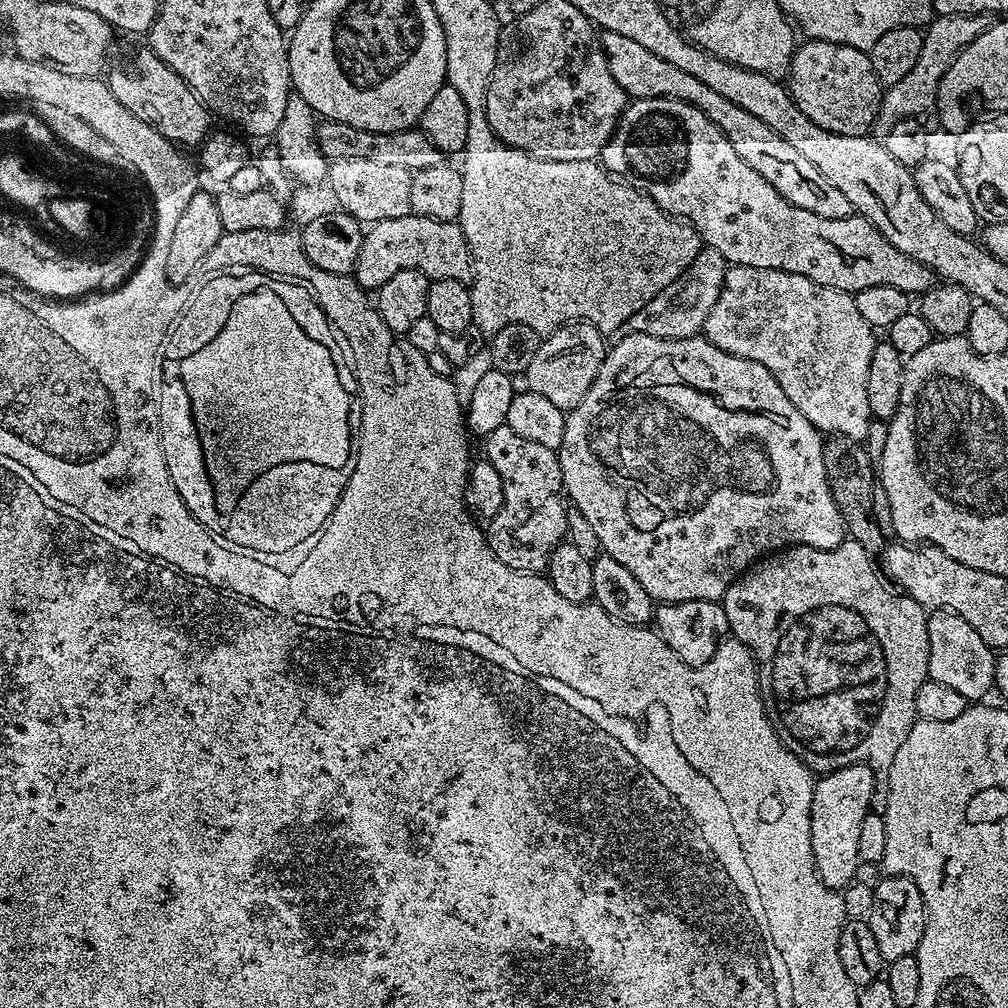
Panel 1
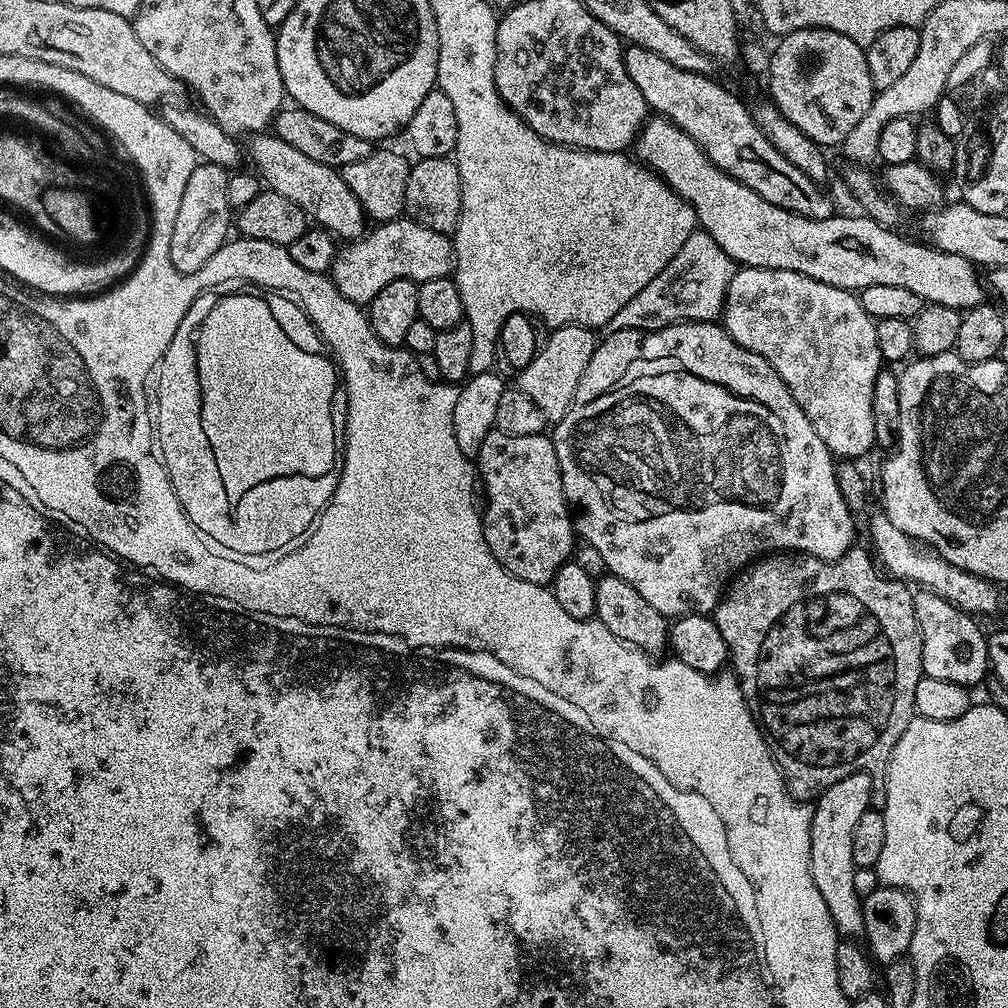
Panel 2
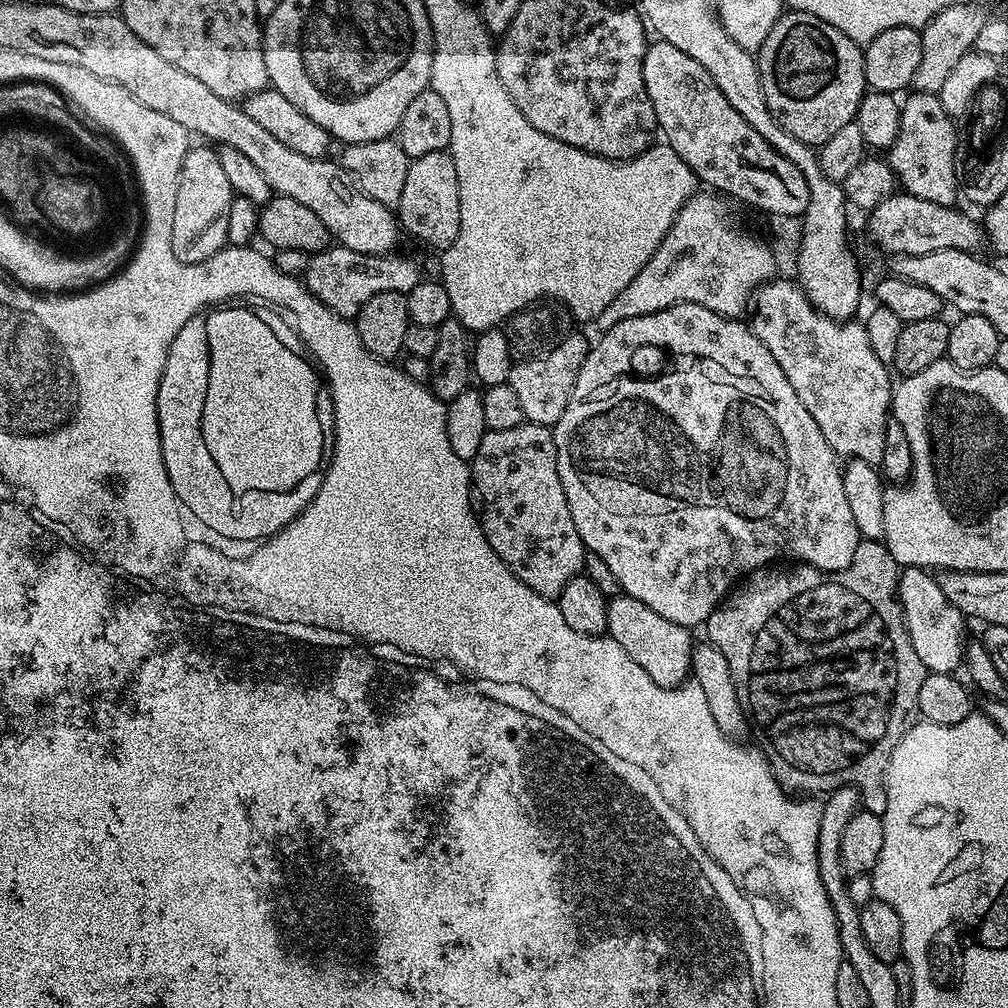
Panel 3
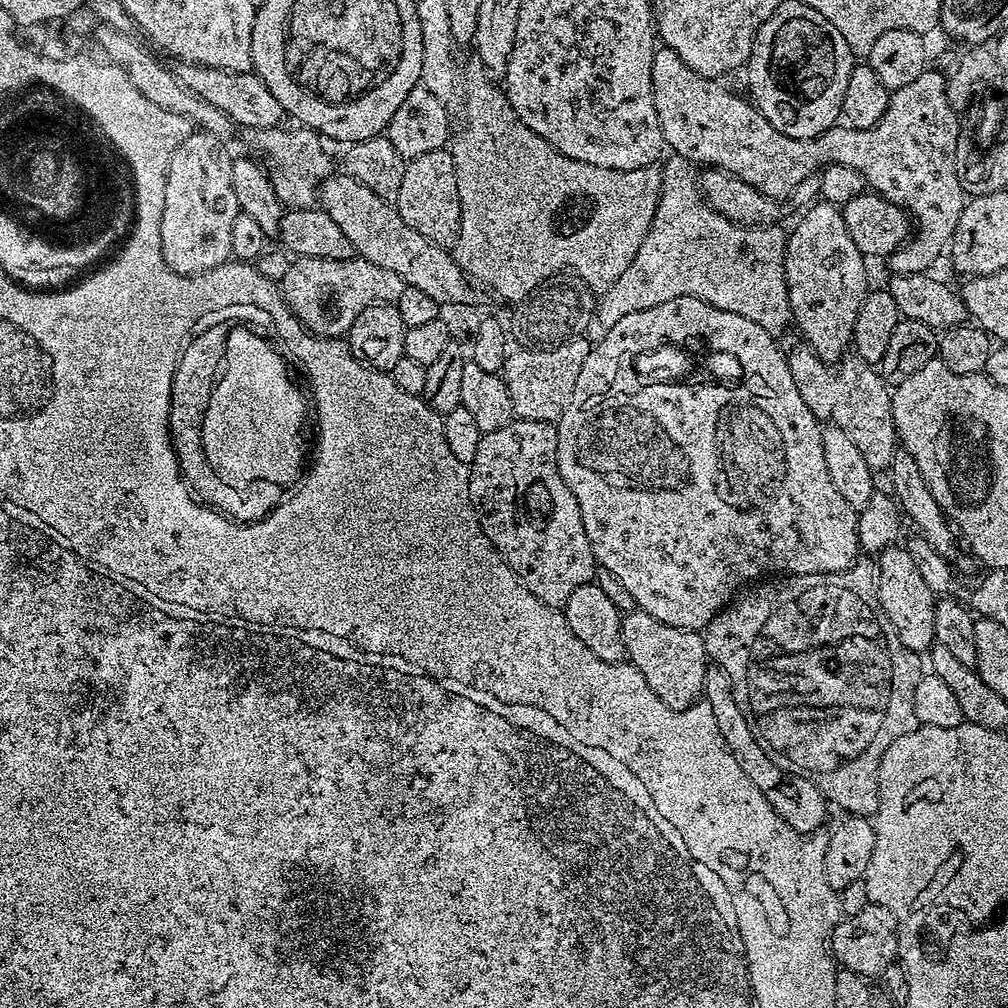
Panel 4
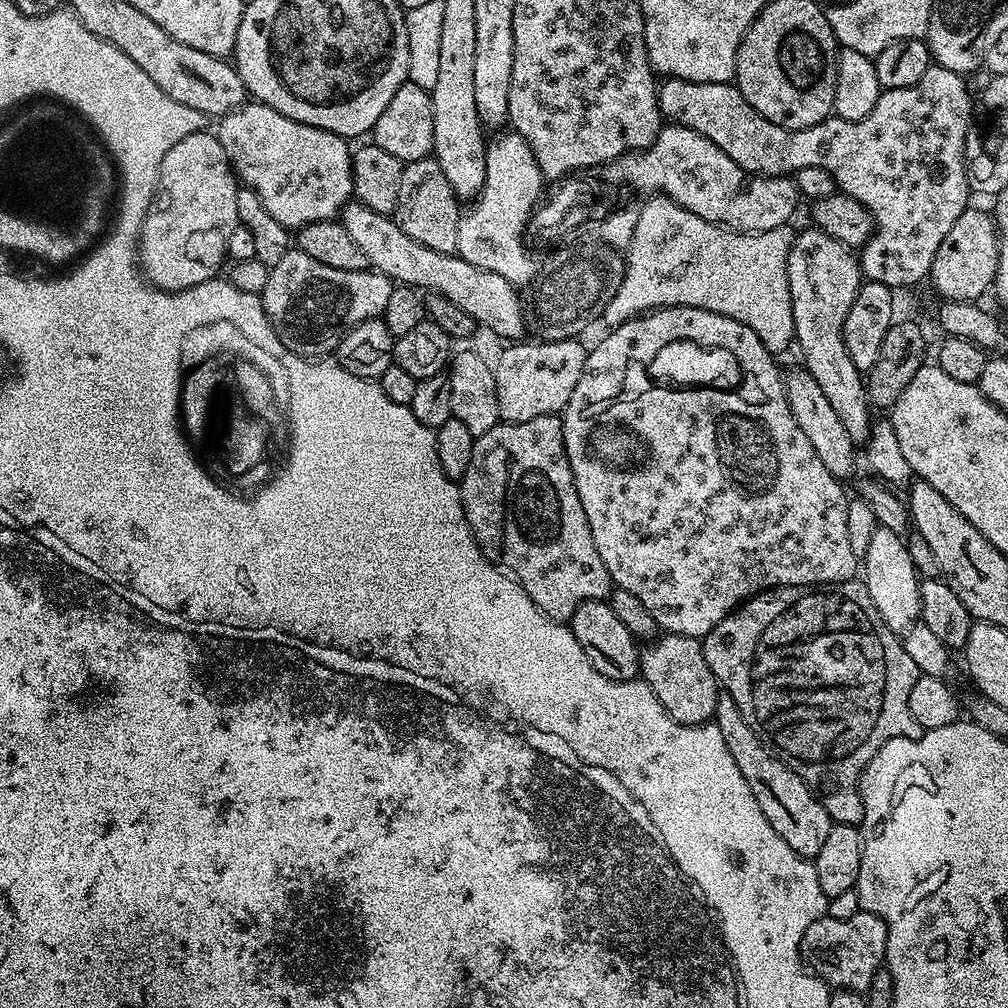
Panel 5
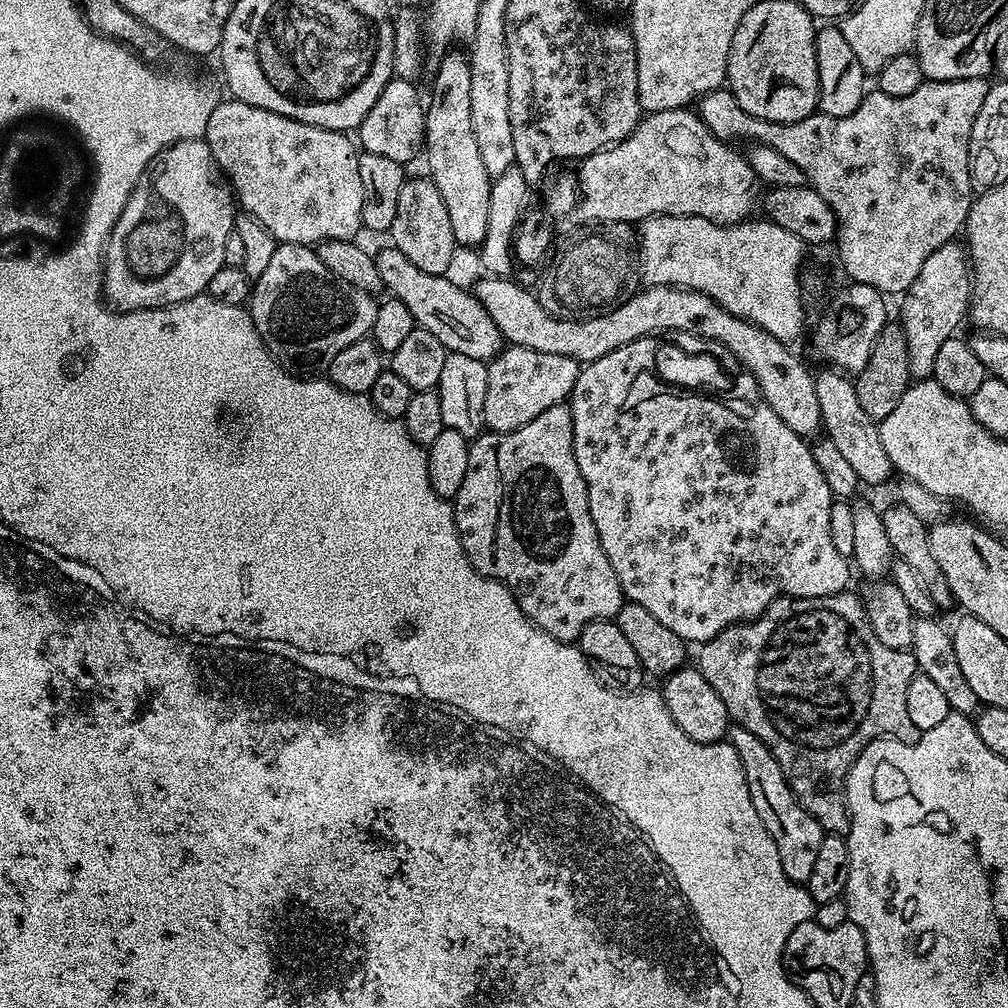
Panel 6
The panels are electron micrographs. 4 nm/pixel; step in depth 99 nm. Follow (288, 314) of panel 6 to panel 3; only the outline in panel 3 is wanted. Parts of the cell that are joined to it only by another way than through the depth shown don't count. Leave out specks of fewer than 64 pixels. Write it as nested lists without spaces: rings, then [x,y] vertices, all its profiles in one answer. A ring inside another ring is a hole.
[[[329,246],[309,259],[302,283],[324,303],[325,308],[334,310],[334,314],[355,318],[362,310],[362,306],[366,306],[366,302],[374,298],[374,294],[406,294],[414,290],[414,286],[418,286],[422,278],[419,266],[408,256],[396,255],[362,254],[343,246]]]

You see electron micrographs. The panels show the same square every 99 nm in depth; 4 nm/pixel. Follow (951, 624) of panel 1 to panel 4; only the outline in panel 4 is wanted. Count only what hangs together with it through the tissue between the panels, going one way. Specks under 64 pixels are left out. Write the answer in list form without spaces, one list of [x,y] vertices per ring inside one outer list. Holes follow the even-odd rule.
[[[891,546],[879,553],[876,569],[878,570],[878,594],[882,602],[882,610],[886,610],[886,618],[894,626],[902,646],[906,646],[917,654],[924,654],[931,649],[935,636],[935,606],[937,597],[922,582],[922,574],[914,567],[914,558],[910,558],[907,547]]]

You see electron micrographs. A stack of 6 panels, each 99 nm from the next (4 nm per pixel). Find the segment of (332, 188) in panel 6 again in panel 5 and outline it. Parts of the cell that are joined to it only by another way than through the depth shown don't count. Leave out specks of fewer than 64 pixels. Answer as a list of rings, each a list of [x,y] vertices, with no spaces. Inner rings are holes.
[[[259,102],[241,104],[219,117],[218,124],[220,129],[215,129],[214,135],[220,139],[222,150],[226,150],[226,158],[239,183],[252,188],[254,194],[258,194],[262,206],[266,206],[270,218],[274,218],[284,228],[298,230],[310,222],[337,219],[343,213],[344,205],[353,199],[353,149],[348,148],[349,141],[345,137],[286,118],[286,114],[278,114],[278,110]]]

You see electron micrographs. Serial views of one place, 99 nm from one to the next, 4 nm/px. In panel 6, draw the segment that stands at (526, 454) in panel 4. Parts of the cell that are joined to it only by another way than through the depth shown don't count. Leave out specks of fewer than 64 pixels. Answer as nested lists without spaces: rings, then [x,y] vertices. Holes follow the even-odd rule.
[[[567,403],[550,406],[550,410],[542,410],[538,418],[526,422],[518,430],[509,432],[485,431],[469,443],[470,462],[466,462],[466,478],[462,478],[462,490],[454,498],[455,523],[460,535],[460,551],[463,559],[474,566],[483,576],[489,576],[497,584],[505,584],[518,606],[526,614],[526,618],[539,631],[550,634],[554,640],[565,642],[579,641],[583,628],[595,620],[612,620],[618,615],[626,603],[622,586],[618,582],[618,574],[614,574],[614,566],[610,566],[610,558],[606,558],[606,550],[602,550],[602,542],[598,538],[598,530],[594,526],[594,518],[590,518],[590,498],[588,487],[582,478],[582,470],[578,470],[578,462],[574,458],[574,418],[571,407]]]

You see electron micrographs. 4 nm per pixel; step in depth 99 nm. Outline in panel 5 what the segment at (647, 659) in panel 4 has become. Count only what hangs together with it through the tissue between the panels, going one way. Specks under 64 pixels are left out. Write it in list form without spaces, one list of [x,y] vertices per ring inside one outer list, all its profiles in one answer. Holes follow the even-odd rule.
[[[660,634],[643,645],[639,675],[654,690],[658,702],[679,724],[706,724],[715,717],[721,689],[716,676],[706,666],[704,645],[695,636]],[[653,643],[653,644],[652,644]]]

